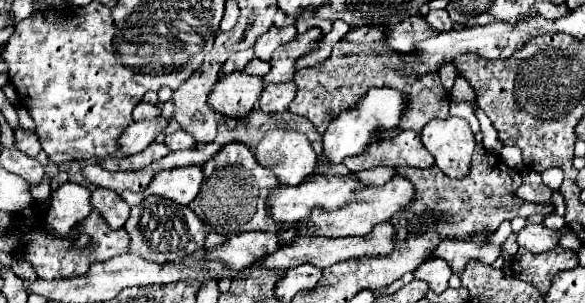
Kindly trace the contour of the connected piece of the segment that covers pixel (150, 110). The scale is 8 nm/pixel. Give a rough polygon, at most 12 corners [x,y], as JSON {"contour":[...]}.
{"contour":[[140,102],[132,112],[133,121],[152,119],[161,110]]}

